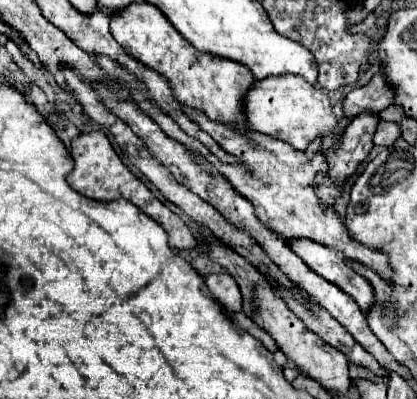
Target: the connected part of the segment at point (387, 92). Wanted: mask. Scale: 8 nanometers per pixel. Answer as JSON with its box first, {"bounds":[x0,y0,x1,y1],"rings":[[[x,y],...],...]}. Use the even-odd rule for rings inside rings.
{"bounds":[344,72,394,118],"rings":[[[376,72],[374,78],[356,90],[350,90],[344,98],[344,114],[348,118],[358,116],[364,110],[372,110],[372,112],[380,112],[386,106],[390,106],[394,102],[394,88],[388,84],[384,72]]]}

